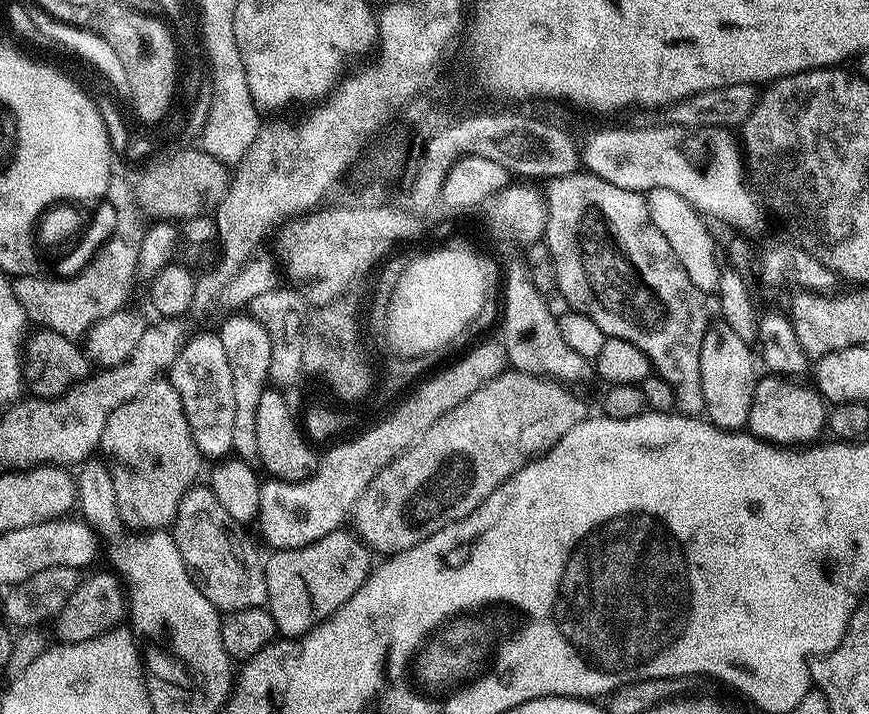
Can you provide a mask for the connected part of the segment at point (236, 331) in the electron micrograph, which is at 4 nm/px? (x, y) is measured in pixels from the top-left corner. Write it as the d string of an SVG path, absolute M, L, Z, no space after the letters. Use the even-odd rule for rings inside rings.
M228 314L218 327L226 362L230 362L230 375L234 382L234 442L232 452L241 460L255 461L258 457L258 430L256 415L258 401L270 380L270 334L251 314Z

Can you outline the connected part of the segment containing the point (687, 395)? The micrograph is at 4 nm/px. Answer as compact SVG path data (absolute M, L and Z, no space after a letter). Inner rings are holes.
M583 170L574 171L560 179L553 179L547 187L549 187L546 188L548 222L544 231L543 241L548 245L550 254L554 258L556 291L563 294L571 311L581 312L590 318L594 318L594 322L604 331L605 337L622 338L626 342L638 346L638 350L642 350L642 354L648 356L648 361L652 364L655 375L662 377L674 390L676 408L689 418L703 417L706 409L704 407L704 395L702 394L700 359L702 358L702 338L710 323L708 308L704 305L706 296L705 293L697 290L694 282L690 282L690 278L686 278L686 270L682 270L678 258L674 258L674 252L670 250L670 244L666 242L666 238L662 238L662 234L658 234L658 228L654 226L654 222L650 222L647 199L641 193L634 190L622 190L622 186L614 186L610 182L606 182L602 178Z

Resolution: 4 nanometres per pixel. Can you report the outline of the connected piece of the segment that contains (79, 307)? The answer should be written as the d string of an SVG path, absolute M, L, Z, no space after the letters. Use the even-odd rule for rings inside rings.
M120 174L113 175L106 204L107 207L112 207L112 212L116 215L116 229L77 276L68 276L65 280L47 280L41 274L33 274L12 280L14 294L18 302L22 302L22 310L33 325L79 341L87 337L101 320L127 305L124 303L140 272L138 256L142 250L146 216L138 203L133 185L128 185Z

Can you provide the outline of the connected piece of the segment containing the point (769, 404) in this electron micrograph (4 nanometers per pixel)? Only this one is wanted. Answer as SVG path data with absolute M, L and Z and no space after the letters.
M764 374L756 381L754 398L750 406L750 418L746 428L752 435L760 440L777 446L808 446L821 439L825 435L828 422L828 408L826 401L811 383L803 384L803 379L779 374Z

